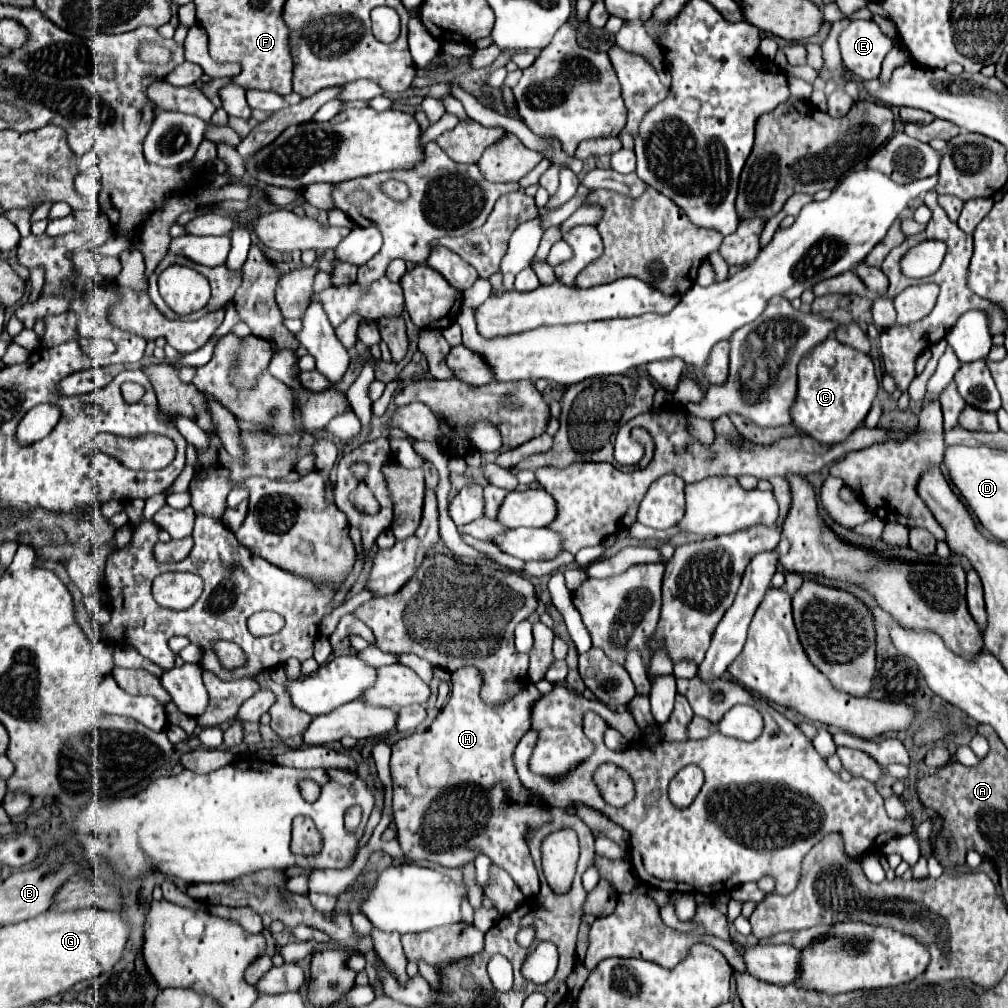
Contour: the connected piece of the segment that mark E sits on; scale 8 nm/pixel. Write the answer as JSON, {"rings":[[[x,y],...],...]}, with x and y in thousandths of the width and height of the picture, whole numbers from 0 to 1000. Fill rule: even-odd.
{"rings":[[[845,20],[831,42],[837,65],[855,79],[871,77],[875,60],[887,48],[887,40],[877,36],[867,20]]]}

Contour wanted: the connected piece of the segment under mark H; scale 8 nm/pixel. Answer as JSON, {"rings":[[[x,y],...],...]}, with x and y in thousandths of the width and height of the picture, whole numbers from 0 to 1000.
{"rings":[[[470,661],[448,667],[448,690],[429,720],[423,726],[399,732],[389,740],[387,764],[395,835],[405,853],[425,853],[442,861],[458,861],[474,847],[482,847],[490,857],[500,861],[510,871],[522,891],[528,891],[536,885],[536,873],[522,837],[522,827],[546,817],[548,808],[536,790],[518,780],[508,750],[512,738],[528,720],[528,702],[538,688],[530,679],[524,679],[512,690],[500,696],[482,698],[476,690],[478,679],[478,667]]]}

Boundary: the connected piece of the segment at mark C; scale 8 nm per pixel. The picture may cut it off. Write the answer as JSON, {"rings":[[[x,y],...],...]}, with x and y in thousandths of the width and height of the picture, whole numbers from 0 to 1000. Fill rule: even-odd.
{"rings":[[[823,333],[792,361],[792,391],[784,405],[786,421],[813,440],[837,438],[859,415],[871,389],[865,357]]]}

